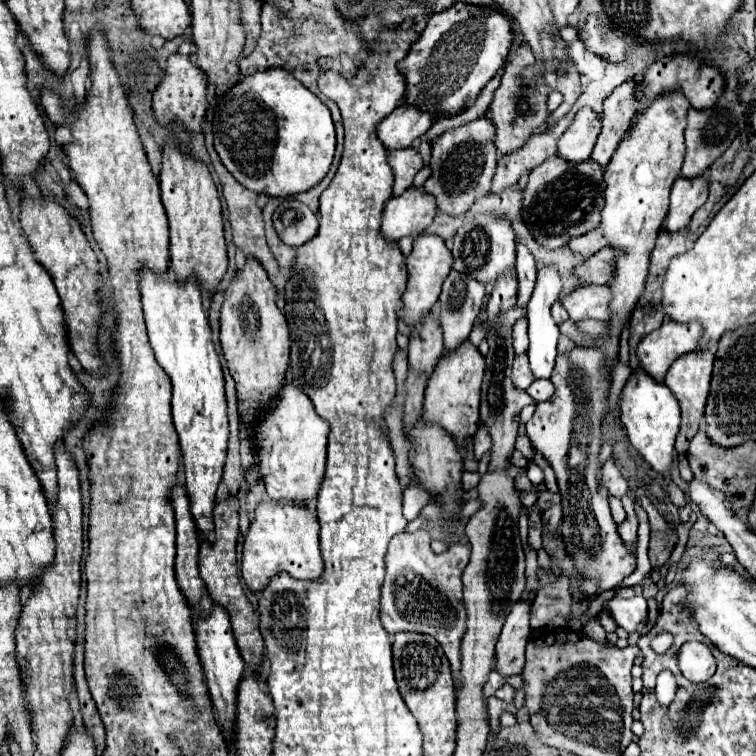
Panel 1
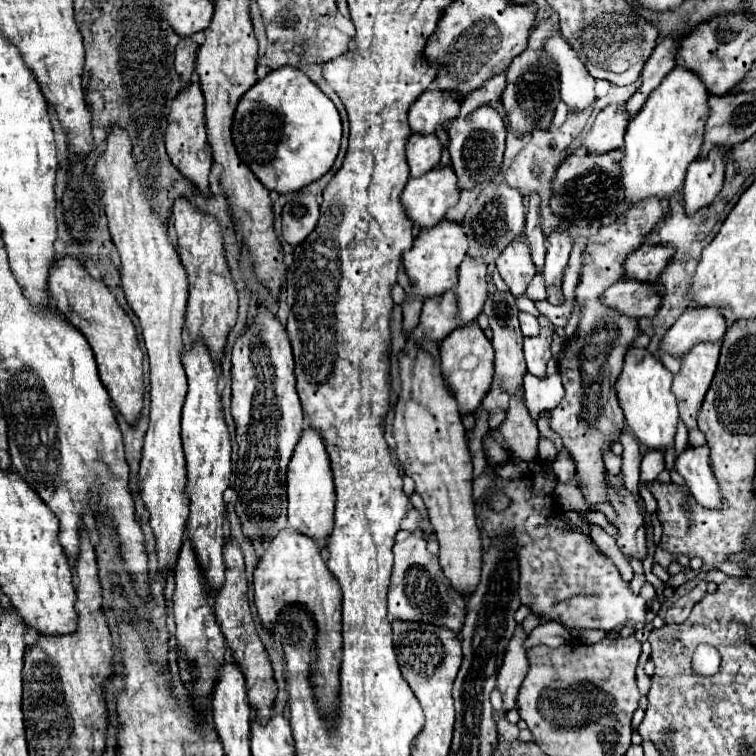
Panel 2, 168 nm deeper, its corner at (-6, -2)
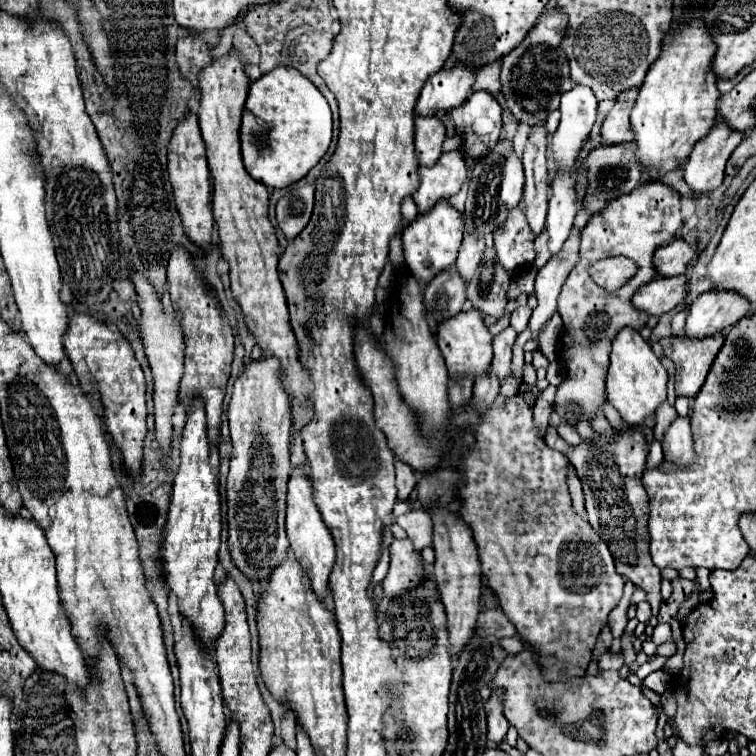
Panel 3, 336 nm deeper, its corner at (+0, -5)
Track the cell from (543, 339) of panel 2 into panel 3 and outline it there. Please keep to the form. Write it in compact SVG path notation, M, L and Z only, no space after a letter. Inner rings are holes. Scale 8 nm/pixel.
M572 229L560 253L556 253L556 257L550 257L550 261L538 271L536 277L538 307L530 317L530 329L534 331L534 339L538 337L544 323L552 317L552 313L556 313L556 299L560 295L560 289L580 259L578 247L580 247L580 233Z

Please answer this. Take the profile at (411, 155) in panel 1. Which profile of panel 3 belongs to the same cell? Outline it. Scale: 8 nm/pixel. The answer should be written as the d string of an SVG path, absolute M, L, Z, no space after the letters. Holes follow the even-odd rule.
M416 117L416 155L420 165L434 165L442 155L446 127L440 117Z

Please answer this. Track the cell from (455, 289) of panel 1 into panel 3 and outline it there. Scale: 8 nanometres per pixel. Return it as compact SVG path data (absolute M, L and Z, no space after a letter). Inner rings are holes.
M464 237L460 253L458 253L458 261L456 261L456 271L460 273L460 277L464 281L470 281L480 259L484 253L484 239L482 237Z

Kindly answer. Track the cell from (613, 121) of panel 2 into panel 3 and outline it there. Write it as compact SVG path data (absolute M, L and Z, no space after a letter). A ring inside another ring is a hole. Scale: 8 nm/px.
M632 87L618 95L614 109L608 113L608 117L602 123L602 143L624 143L632 141L632 127L630 127L630 111L638 97L638 87Z

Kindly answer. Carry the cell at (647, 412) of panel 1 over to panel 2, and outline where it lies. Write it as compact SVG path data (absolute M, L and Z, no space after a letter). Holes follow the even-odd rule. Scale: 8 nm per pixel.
M630 348L624 358L624 370L616 382L616 392L620 406L624 410L624 418L628 422L628 428L634 432L636 440L654 450L666 450L674 444L676 426L678 426L678 404L670 390L672 384L672 372L656 360L652 354L648 354L644 348Z

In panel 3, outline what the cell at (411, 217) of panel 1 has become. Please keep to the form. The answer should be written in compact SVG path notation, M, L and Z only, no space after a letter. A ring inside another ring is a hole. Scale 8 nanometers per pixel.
M456 149L442 153L436 165L420 167L418 173L422 177L422 183L412 197L418 205L418 211L426 213L436 205L436 201L448 199L460 191L464 179L468 177L468 167L464 161L464 153Z

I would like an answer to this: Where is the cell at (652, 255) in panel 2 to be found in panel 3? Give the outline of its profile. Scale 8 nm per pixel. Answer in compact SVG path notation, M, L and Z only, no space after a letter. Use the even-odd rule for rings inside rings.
M676 239L670 245L658 247L654 253L654 267L658 275L662 277L672 277L672 275L682 275L692 259L696 259L698 251L684 239Z

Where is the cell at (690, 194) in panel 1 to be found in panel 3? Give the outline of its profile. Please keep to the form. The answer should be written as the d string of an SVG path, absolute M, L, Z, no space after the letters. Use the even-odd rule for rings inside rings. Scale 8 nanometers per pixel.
M720 121L700 143L694 145L684 167L684 179L696 195L714 191L722 185L726 161L742 139L744 133L732 133L732 129Z

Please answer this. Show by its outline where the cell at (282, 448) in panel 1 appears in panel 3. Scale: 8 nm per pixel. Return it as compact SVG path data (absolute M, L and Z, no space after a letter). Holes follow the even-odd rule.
M294 469L288 481L288 511L286 511L286 533L290 539L290 551L294 553L294 559L302 565L306 575L310 577L312 591L322 597L322 601L328 595L328 575L334 565L334 539L330 535L330 529L324 525L322 515L312 499L312 481L308 475L304 475L300 469Z

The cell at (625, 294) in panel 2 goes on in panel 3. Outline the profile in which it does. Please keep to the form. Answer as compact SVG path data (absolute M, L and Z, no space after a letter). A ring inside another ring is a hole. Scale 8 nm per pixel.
M686 275L658 277L648 285L642 285L632 297L632 303L636 309L646 311L648 315L664 315L680 305L686 305L688 293L690 285Z

